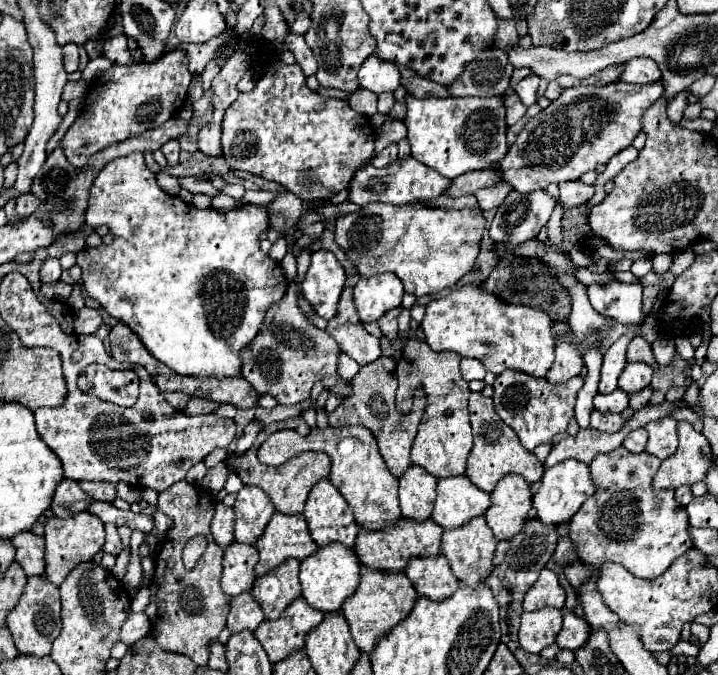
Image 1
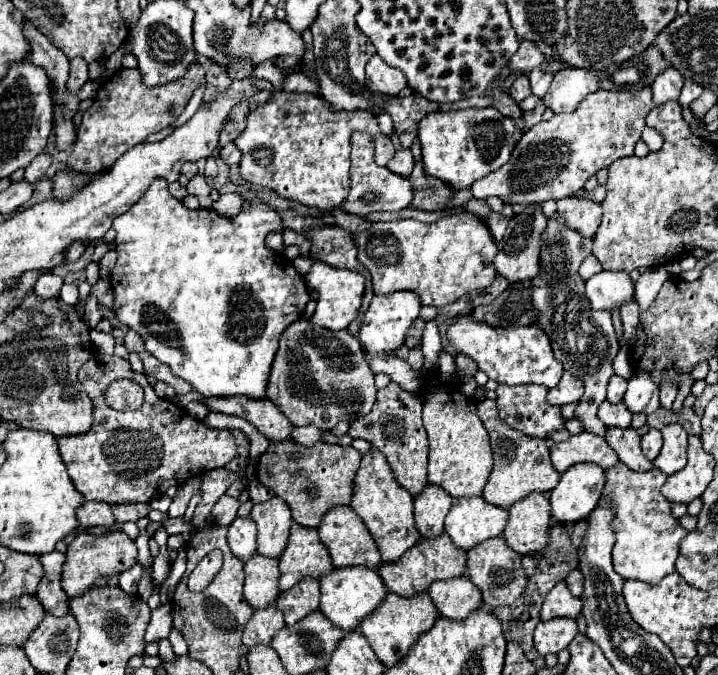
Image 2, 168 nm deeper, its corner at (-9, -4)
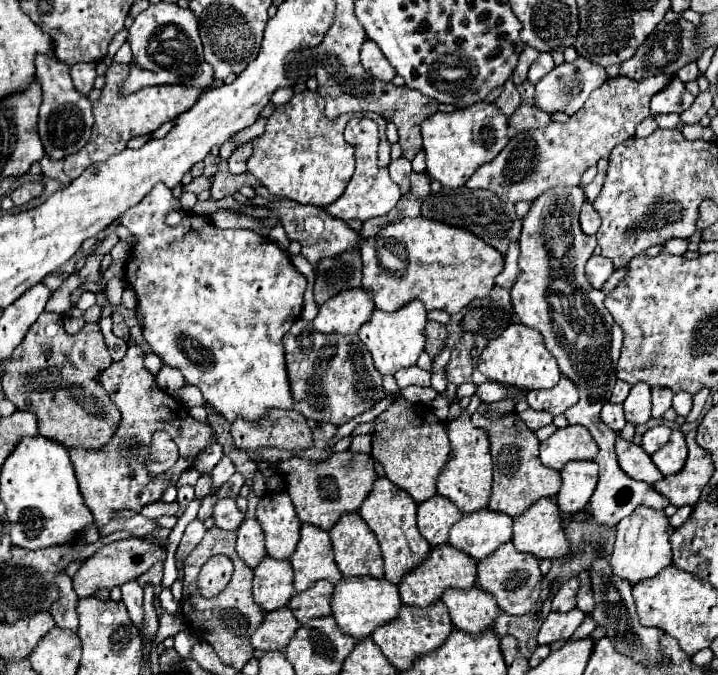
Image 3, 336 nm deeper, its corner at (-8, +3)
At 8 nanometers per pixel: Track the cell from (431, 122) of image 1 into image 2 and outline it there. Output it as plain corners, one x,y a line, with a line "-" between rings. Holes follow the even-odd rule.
492,106
430,112
420,120
418,126
424,170
456,190
470,188
476,180
498,170
510,160
514,150
514,132
516,124

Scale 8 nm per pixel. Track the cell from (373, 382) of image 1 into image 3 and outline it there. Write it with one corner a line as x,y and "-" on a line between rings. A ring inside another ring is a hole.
399,397
387,411
377,417
377,427
373,433
373,451
371,455
385,469
387,479
399,489
407,491
415,503
431,499
439,471
451,459
451,441
447,437
445,425
433,415
430,409
413,405

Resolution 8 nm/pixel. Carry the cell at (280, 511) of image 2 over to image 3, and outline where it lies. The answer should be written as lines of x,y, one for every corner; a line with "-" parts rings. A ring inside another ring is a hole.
267,493
257,507
257,521
265,533
265,547
273,559
289,559
299,543
301,521
295,513
291,497
283,493

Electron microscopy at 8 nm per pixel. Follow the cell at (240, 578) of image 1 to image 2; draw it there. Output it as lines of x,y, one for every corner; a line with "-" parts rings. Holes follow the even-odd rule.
254,554
244,564
244,600
252,608
262,608
274,604
278,590
278,558
268,558
262,554

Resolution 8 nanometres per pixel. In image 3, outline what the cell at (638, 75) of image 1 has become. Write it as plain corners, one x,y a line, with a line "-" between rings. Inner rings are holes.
675,77
663,91
659,91
651,99
651,115
665,115
665,113
681,115
685,109
691,107
693,101
695,101
695,97

